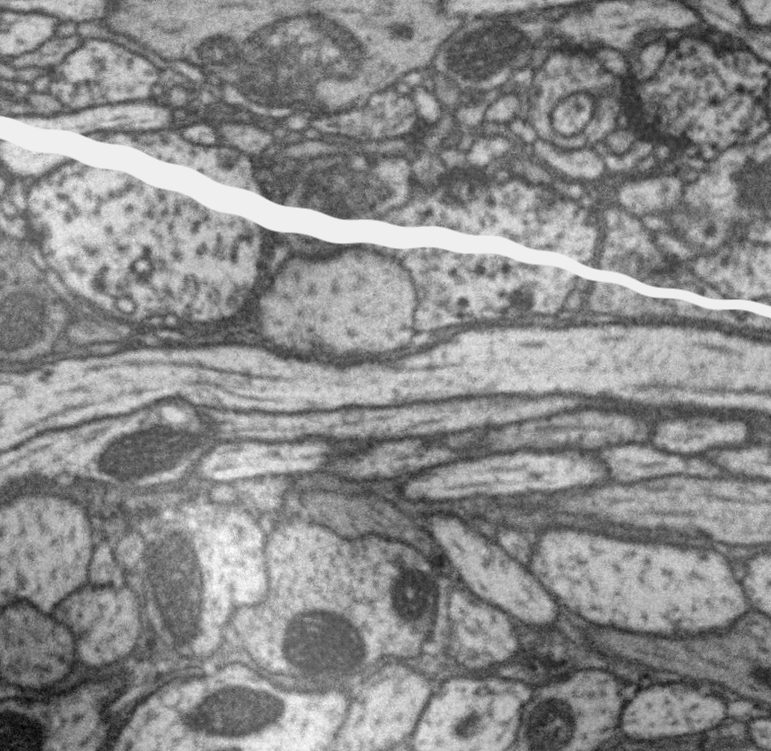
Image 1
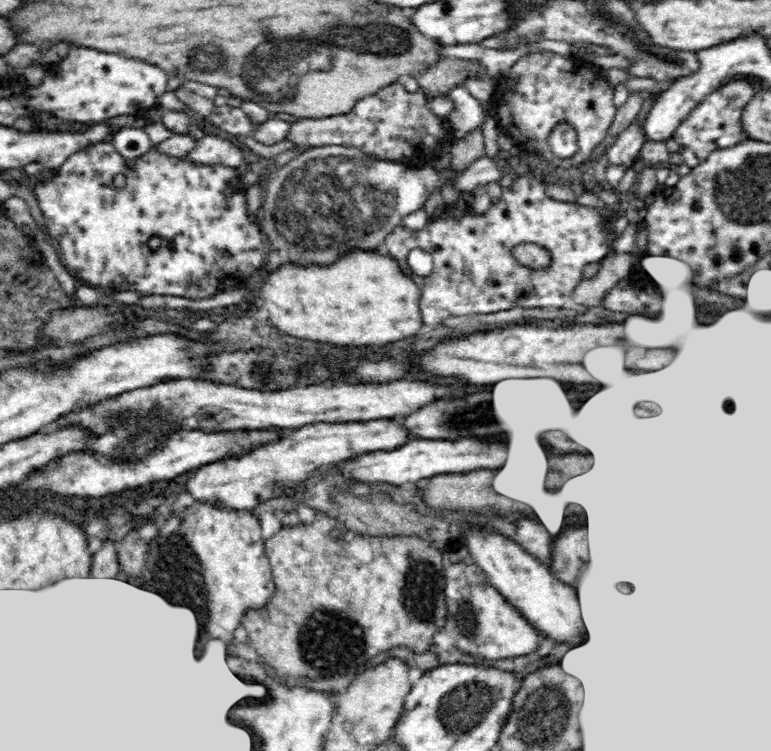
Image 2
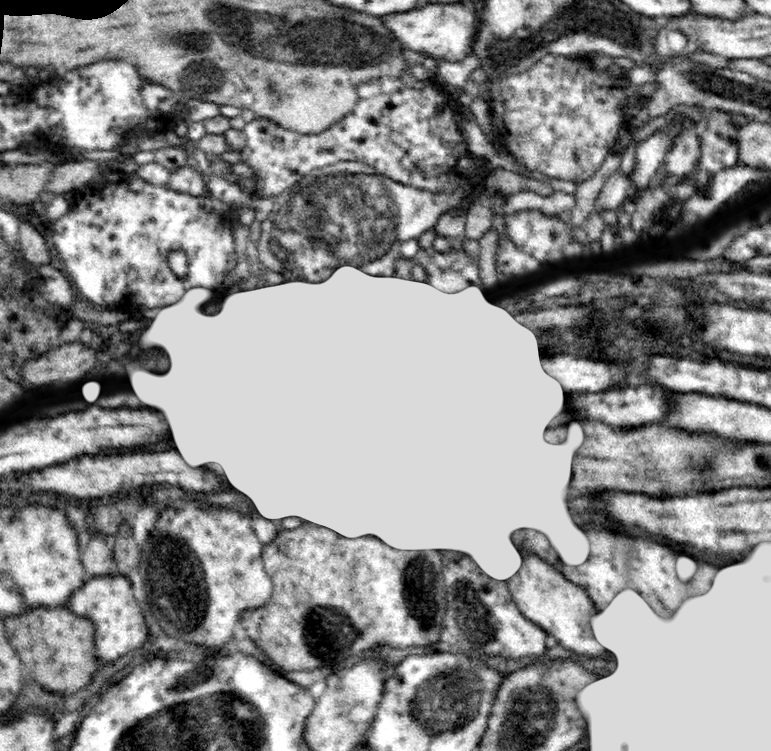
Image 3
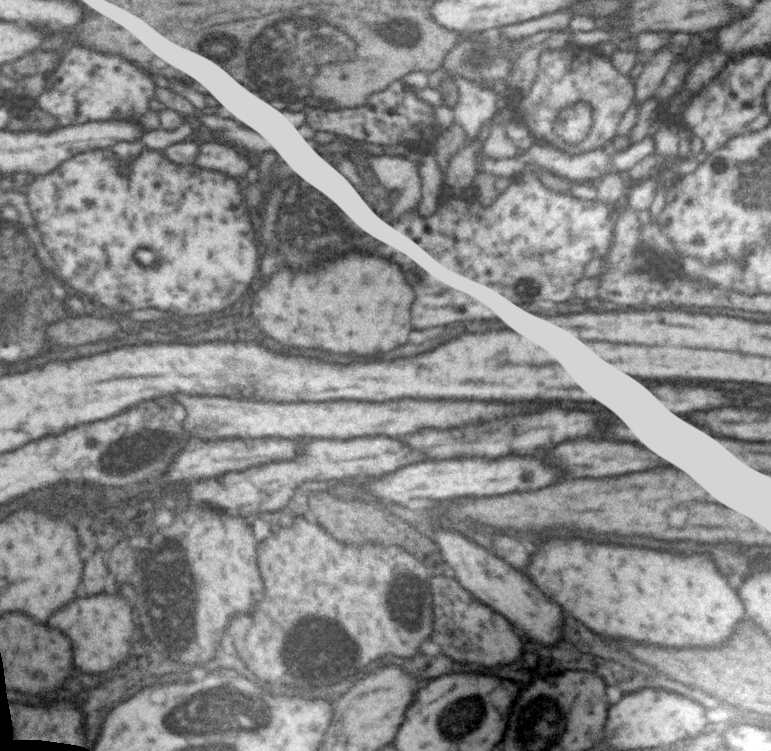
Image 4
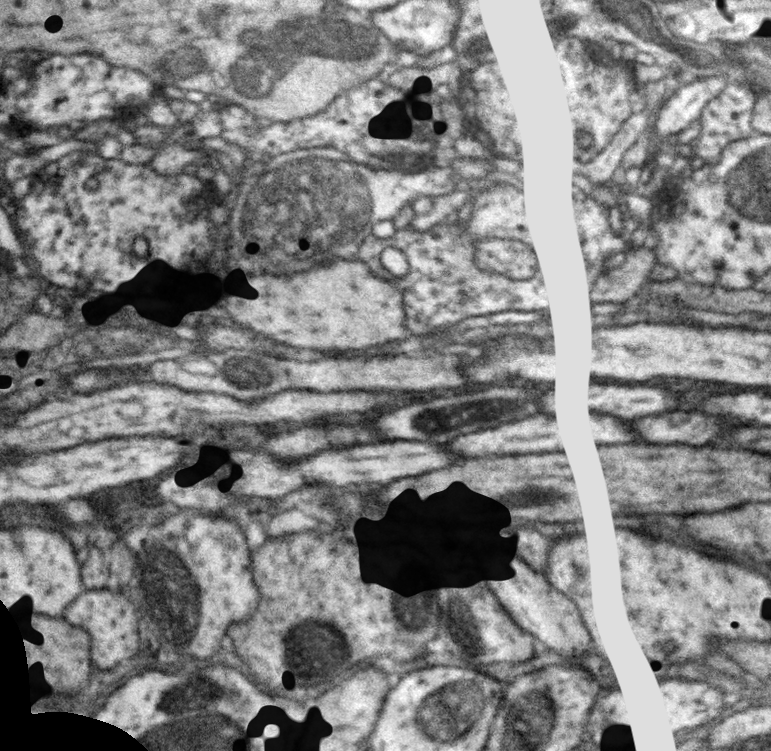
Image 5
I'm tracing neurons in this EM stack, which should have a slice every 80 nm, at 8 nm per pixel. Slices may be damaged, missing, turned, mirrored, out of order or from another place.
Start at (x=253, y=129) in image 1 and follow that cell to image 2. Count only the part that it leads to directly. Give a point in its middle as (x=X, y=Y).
(x=210, y=151)

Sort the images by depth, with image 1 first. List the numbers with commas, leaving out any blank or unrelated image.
1, 4, 2, 5, 3

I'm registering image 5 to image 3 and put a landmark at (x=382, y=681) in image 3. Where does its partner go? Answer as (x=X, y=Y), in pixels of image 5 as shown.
(x=372, y=698)

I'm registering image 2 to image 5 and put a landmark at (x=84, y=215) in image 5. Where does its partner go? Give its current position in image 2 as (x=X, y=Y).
(x=112, y=209)

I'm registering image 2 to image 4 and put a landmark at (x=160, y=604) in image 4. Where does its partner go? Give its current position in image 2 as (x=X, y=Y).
(x=171, y=589)

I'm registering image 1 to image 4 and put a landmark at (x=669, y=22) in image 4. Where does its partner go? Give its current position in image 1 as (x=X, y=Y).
(x=660, y=22)

